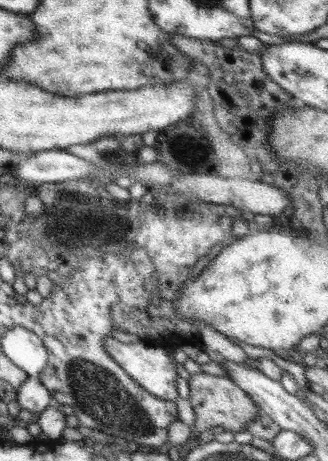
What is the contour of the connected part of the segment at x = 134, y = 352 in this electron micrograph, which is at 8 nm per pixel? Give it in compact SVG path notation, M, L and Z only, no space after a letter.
M114 337L103 339L102 345L107 354L110 354L110 357L115 360L115 363L119 364L137 384L140 384L141 388L163 400L177 400L176 378L178 374L174 365L175 360L171 360L171 357L167 355L168 346L161 347L159 345L146 344L143 341L126 344L121 343Z

